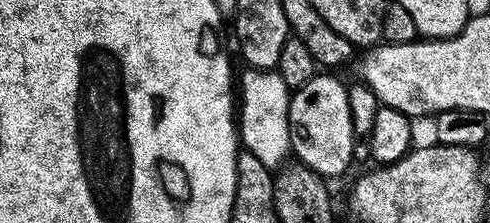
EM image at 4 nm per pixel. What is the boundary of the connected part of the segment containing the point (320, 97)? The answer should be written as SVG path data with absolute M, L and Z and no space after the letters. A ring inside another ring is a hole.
M318 72L313 75L307 84L303 84L297 90L292 91L287 102L287 114L289 110L289 138L292 153L296 159L314 172L320 174L325 180L332 180L336 174L341 174L349 166L353 158L353 141L355 135L351 124L351 108L347 108L347 86L343 81L332 78L332 73Z

